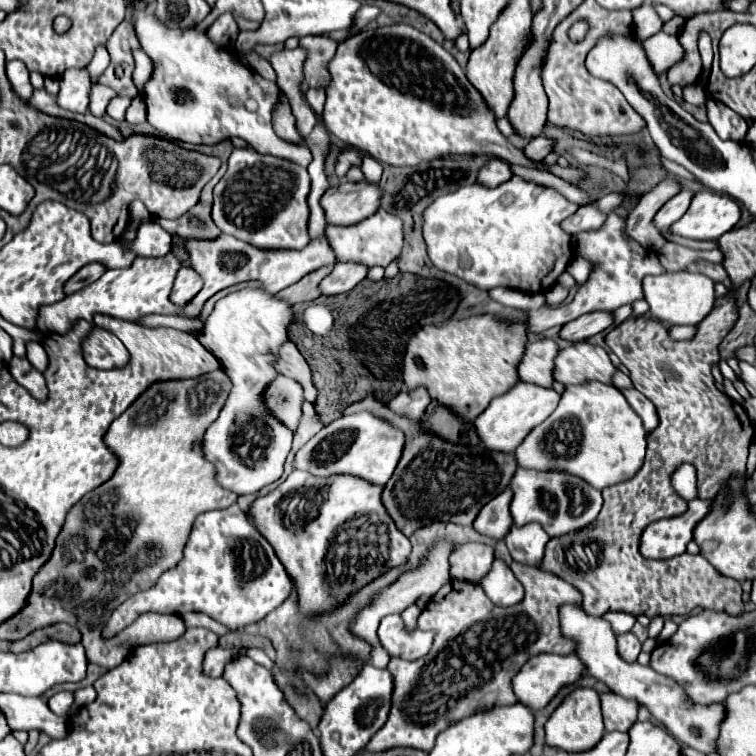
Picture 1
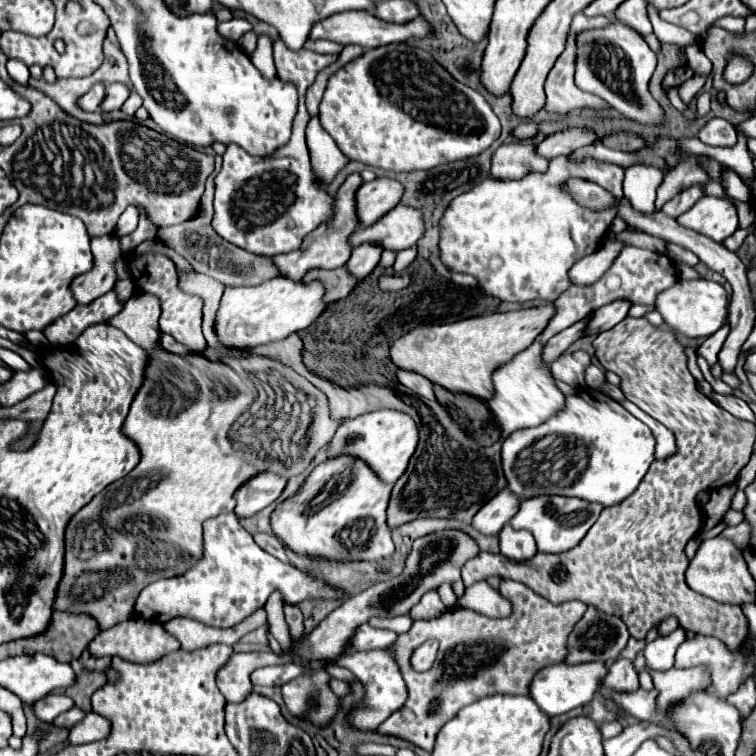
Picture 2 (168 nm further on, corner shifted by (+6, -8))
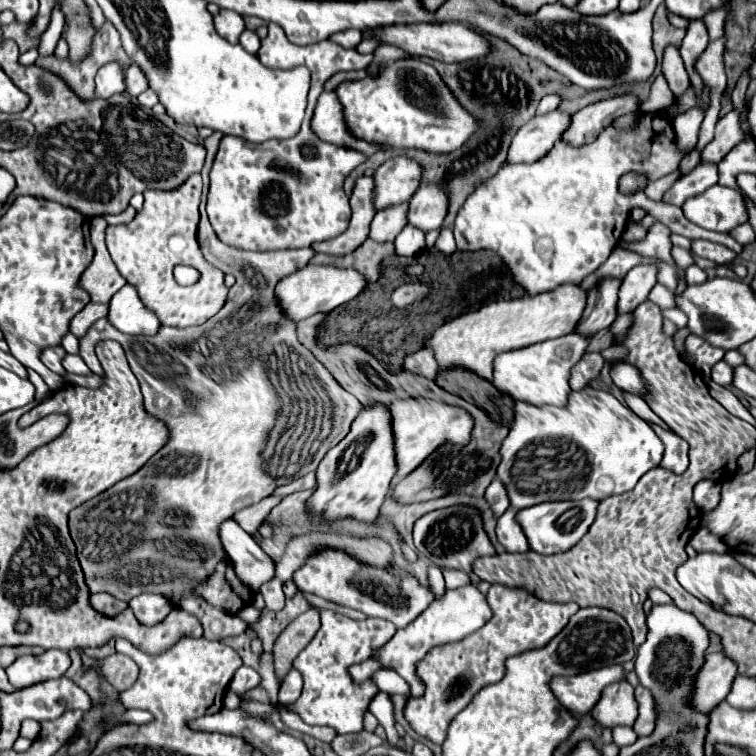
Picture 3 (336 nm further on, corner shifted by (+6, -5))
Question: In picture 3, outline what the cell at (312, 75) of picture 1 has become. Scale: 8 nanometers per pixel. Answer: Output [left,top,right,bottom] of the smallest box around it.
[330,30,362,48]

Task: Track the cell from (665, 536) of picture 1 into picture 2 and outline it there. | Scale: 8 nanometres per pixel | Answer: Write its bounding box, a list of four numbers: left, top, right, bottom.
[702,485,738,531]

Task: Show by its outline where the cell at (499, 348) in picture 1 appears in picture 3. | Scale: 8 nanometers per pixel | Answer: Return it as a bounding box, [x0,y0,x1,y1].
[424,284,586,380]

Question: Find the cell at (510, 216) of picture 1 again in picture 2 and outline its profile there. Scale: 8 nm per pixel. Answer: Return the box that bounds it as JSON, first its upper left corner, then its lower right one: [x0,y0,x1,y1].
[440,155,624,301]

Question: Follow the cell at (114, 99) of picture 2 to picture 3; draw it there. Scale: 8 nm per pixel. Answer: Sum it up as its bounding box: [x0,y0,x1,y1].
[124,64,148,98]

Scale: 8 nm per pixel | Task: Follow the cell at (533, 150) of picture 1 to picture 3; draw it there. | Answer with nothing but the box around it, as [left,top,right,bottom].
[560,96,638,146]

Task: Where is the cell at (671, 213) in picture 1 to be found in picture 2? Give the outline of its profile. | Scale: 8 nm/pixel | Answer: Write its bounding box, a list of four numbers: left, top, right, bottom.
[662,185,704,217]

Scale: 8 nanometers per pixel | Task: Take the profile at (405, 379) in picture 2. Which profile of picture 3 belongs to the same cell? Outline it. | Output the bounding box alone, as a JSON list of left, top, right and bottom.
[404,348,438,380]

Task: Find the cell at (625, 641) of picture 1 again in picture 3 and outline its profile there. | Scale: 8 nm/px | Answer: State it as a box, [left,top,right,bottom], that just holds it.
[592,678,638,726]

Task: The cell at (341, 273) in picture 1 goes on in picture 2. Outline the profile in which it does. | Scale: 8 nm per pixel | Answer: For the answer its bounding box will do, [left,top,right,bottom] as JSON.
[346,243,382,279]

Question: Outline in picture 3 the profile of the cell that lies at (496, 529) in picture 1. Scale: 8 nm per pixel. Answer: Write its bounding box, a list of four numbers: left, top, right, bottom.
[486,478,510,518]

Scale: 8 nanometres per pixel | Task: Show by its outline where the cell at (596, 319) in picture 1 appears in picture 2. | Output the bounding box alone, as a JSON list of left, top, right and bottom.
[586,299,632,333]

